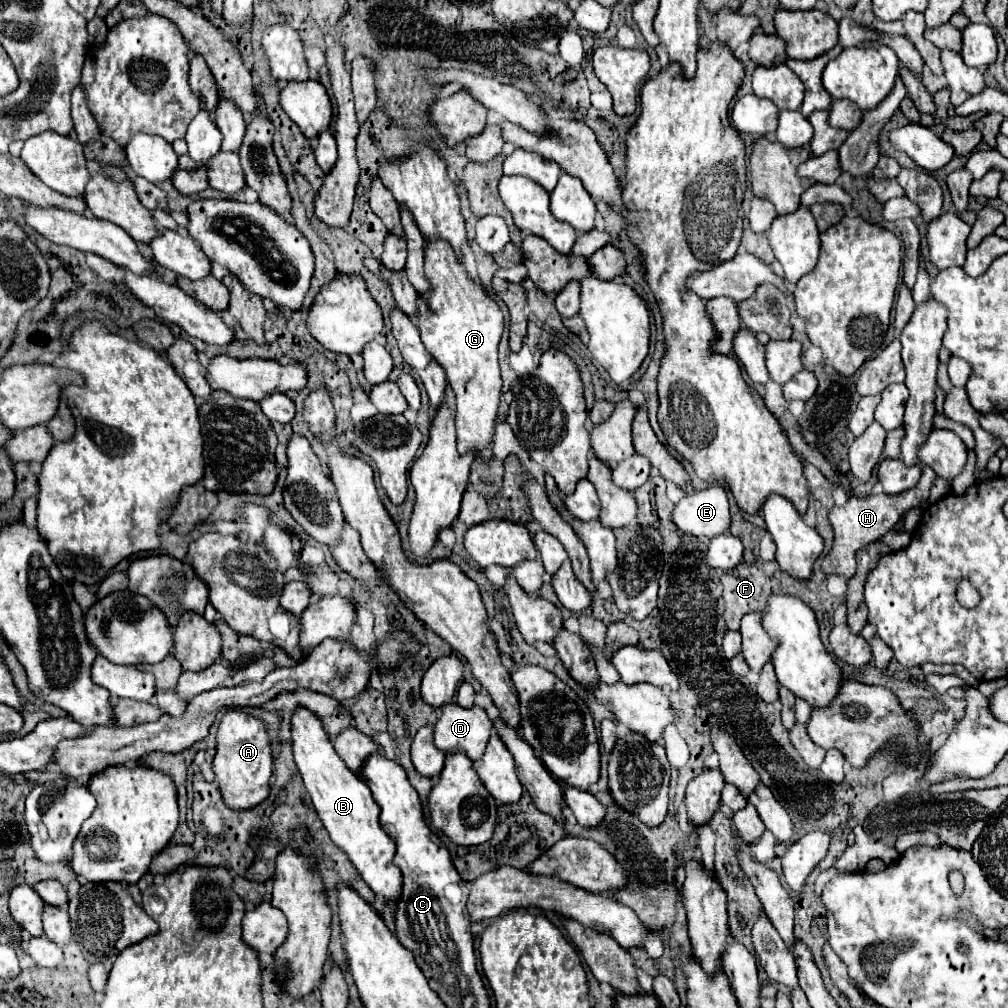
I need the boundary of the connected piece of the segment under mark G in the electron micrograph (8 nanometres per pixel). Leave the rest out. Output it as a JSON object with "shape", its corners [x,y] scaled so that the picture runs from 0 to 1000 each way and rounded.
{"shape":[[[433,238],[433,242],[423,240],[421,256],[423,274],[429,278],[429,294],[421,298],[421,294],[415,292],[415,327],[423,347],[442,367],[444,381],[452,389],[454,446],[476,448],[486,444],[492,421],[498,385],[494,341],[500,329],[500,315],[482,286],[476,280],[470,280],[460,262],[452,258],[452,250],[448,250],[446,242],[440,242],[440,238]]]}

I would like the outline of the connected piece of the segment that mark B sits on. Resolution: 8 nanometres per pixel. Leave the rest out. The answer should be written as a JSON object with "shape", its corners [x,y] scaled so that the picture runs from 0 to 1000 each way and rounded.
{"shape":[[[296,700],[288,714],[288,726],[296,766],[329,835],[345,847],[347,855],[355,861],[359,873],[369,881],[369,885],[379,887],[383,895],[393,893],[399,881],[399,865],[391,857],[391,835],[377,821],[377,802],[371,796],[367,782],[343,762],[337,750],[333,750],[319,714],[310,704]]]}

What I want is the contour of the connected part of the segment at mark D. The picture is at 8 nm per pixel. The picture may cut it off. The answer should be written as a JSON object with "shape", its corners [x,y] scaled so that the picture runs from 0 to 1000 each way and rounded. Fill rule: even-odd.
{"shape":[[[442,698],[431,722],[431,736],[438,746],[462,744],[466,754],[474,754],[480,748],[488,722],[490,718],[482,704],[474,700],[456,702],[454,698]]]}

